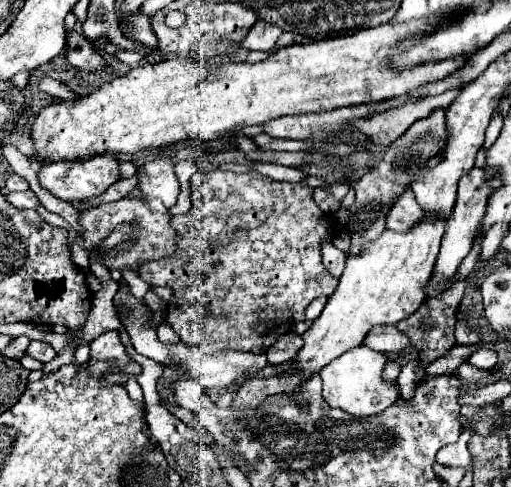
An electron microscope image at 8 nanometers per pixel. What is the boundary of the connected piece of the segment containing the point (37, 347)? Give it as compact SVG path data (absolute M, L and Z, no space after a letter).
M30 341L28 349L26 349L26 355L34 357L36 361L42 361L42 363L54 359L54 353L56 351L52 349L52 345L50 343L44 343L44 341Z

